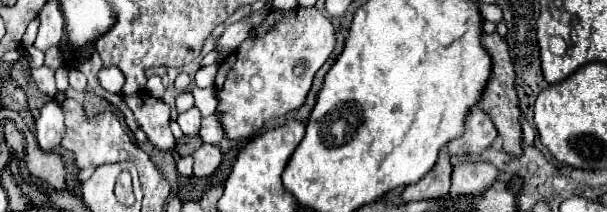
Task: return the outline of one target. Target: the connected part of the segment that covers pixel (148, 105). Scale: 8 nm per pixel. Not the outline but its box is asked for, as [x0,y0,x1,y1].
[124,91,176,151]

